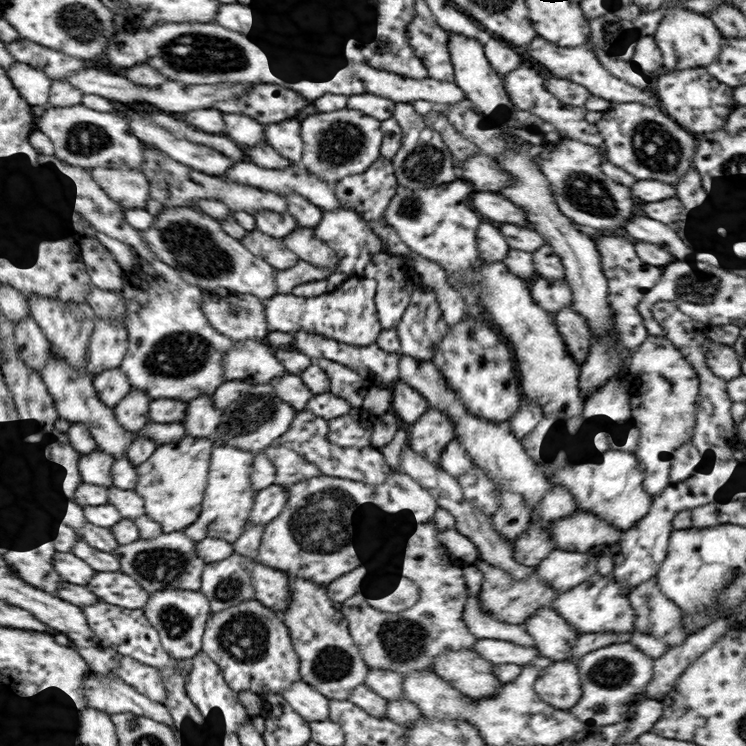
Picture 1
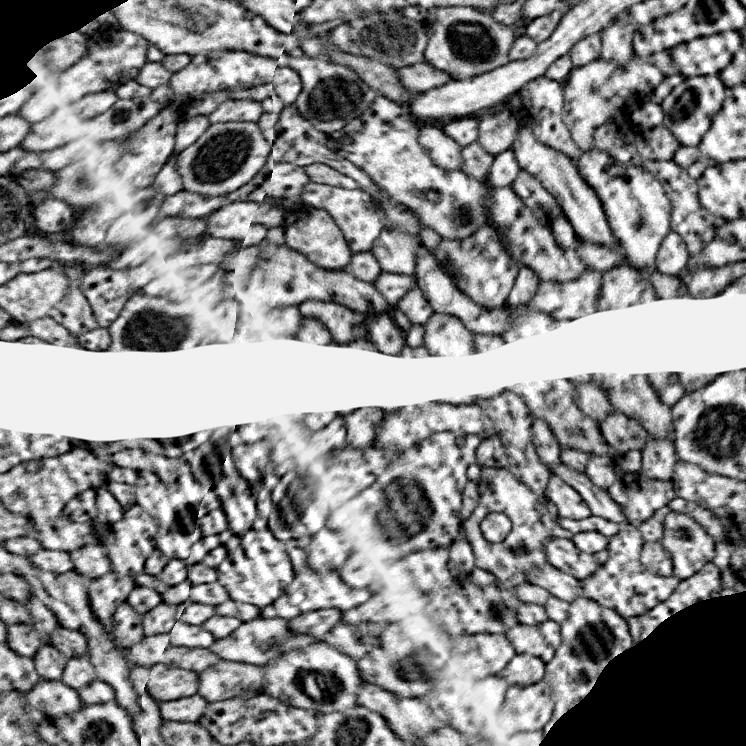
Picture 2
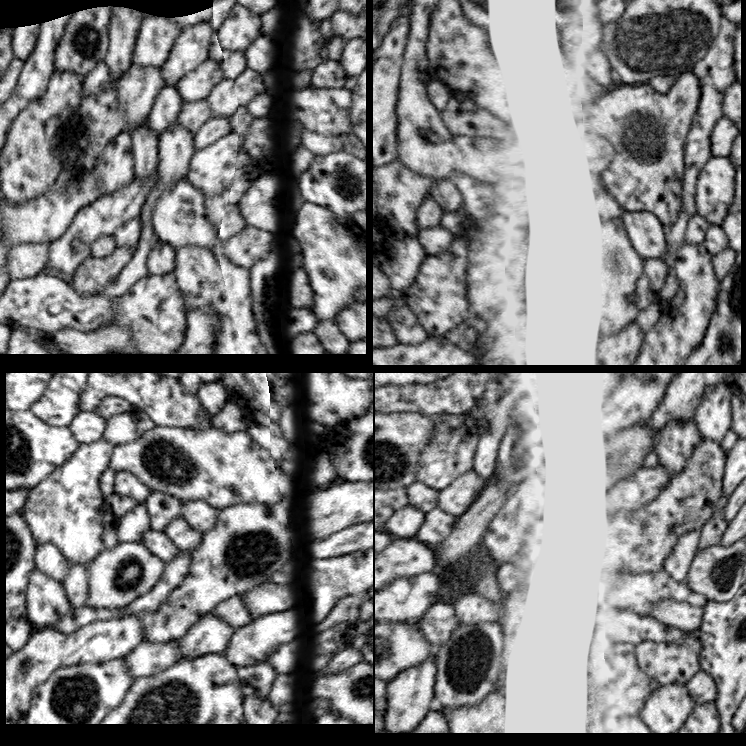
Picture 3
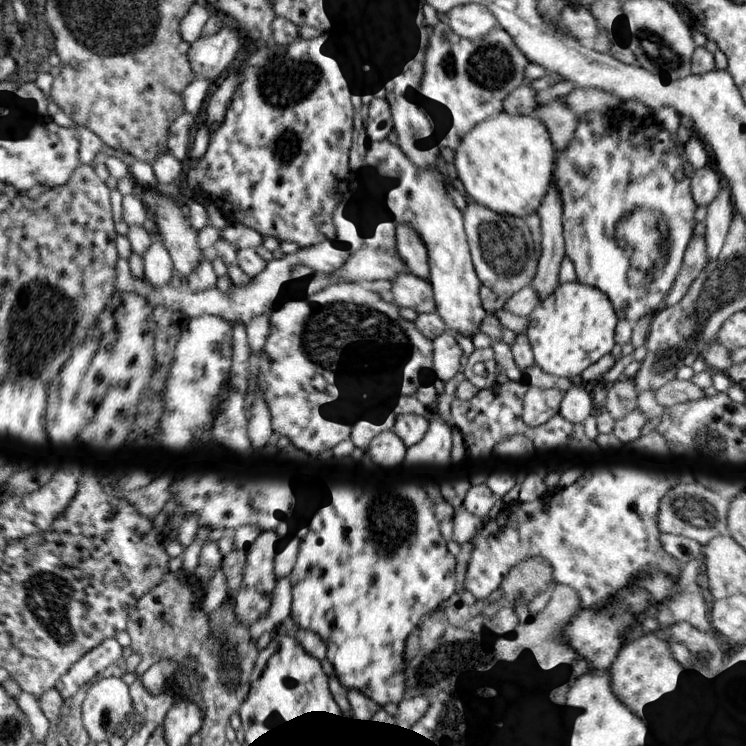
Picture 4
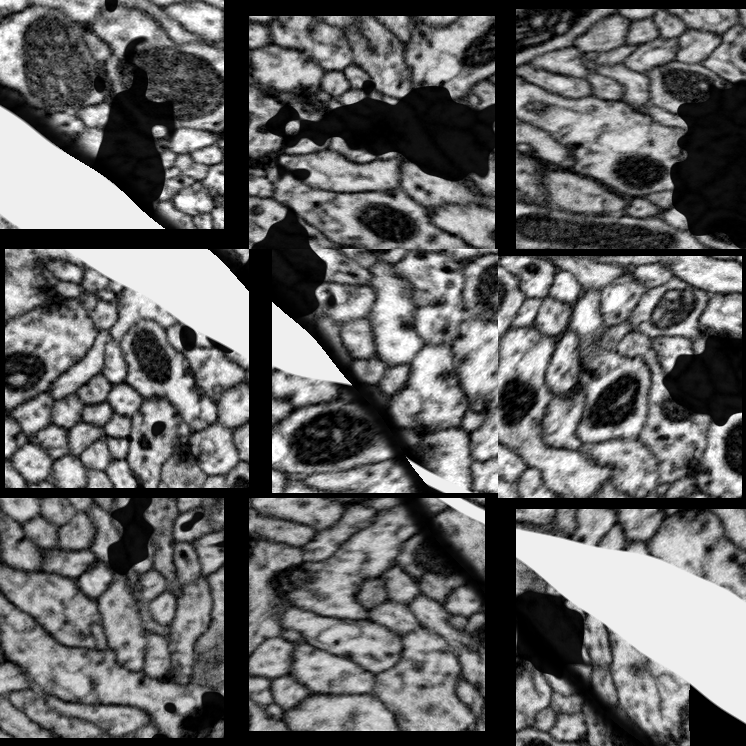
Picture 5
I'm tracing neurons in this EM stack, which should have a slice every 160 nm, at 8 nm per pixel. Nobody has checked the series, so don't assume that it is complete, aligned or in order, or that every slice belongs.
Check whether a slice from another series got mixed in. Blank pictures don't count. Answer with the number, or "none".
4

